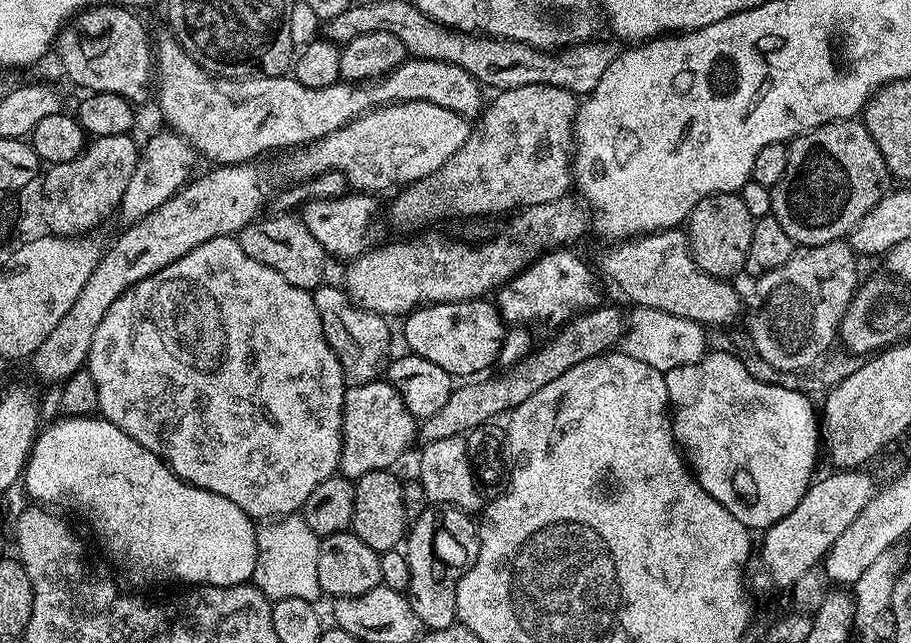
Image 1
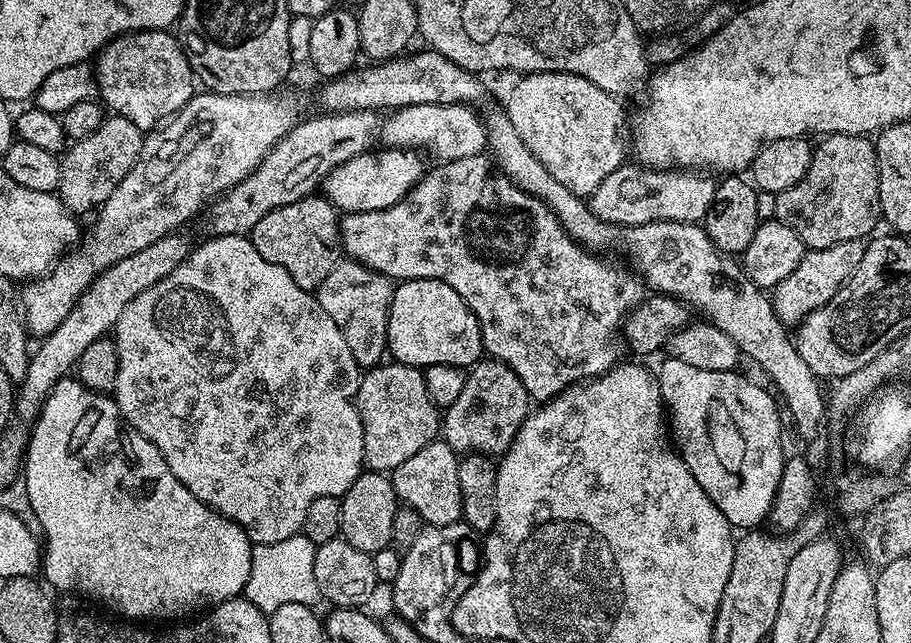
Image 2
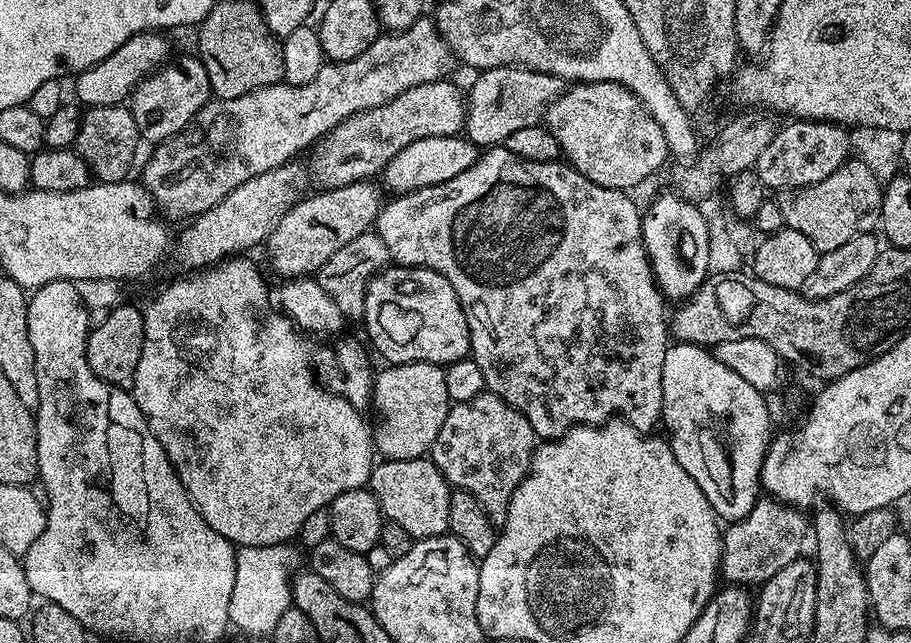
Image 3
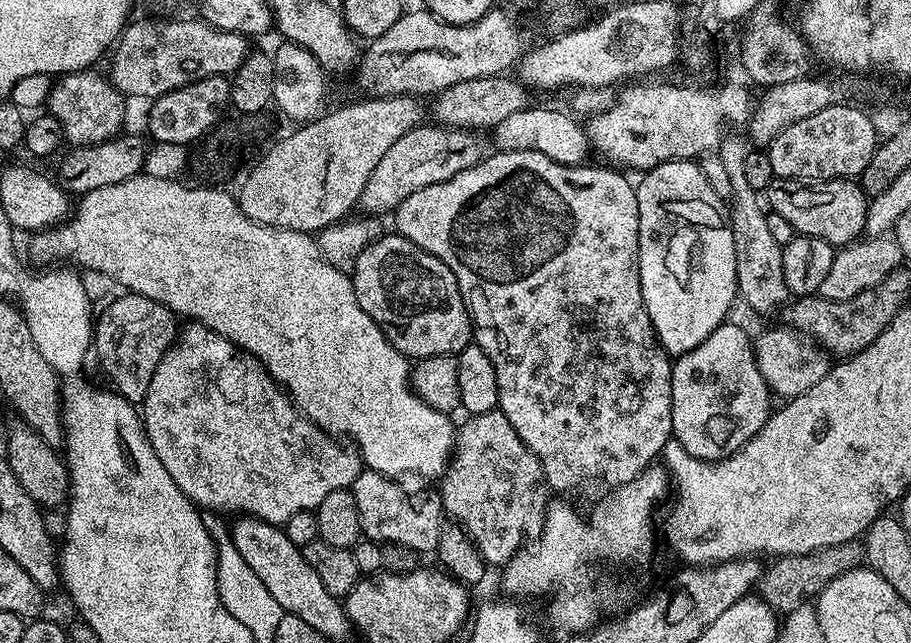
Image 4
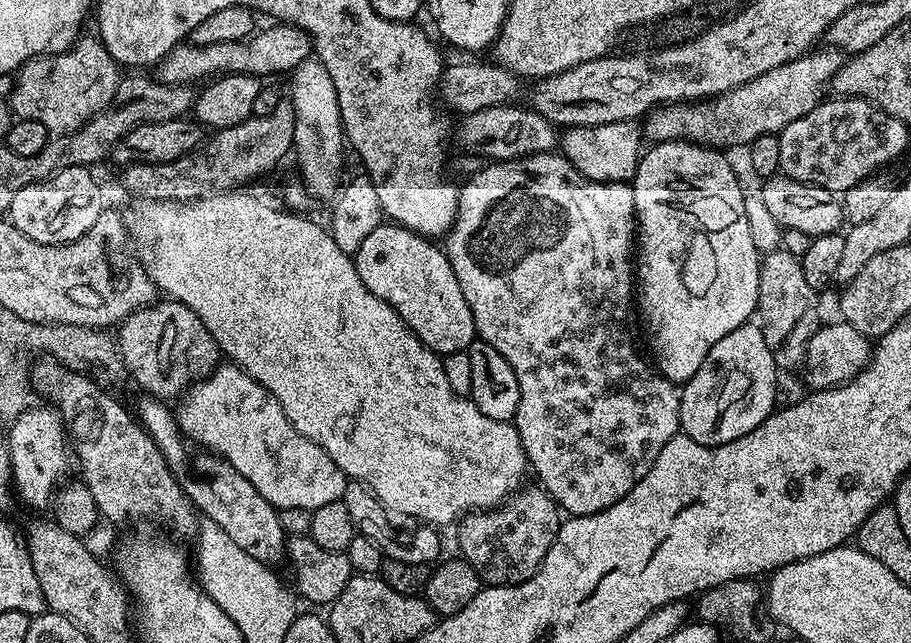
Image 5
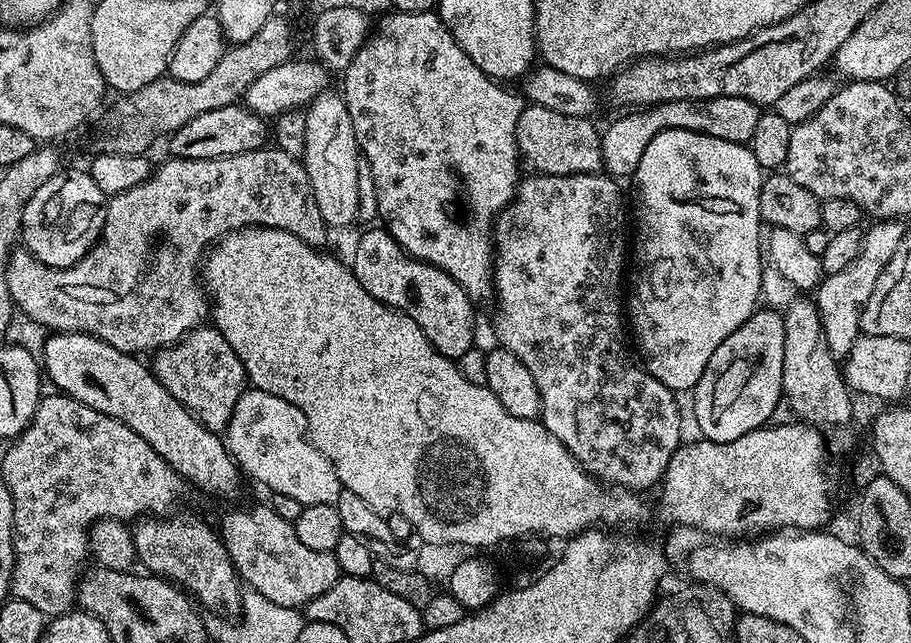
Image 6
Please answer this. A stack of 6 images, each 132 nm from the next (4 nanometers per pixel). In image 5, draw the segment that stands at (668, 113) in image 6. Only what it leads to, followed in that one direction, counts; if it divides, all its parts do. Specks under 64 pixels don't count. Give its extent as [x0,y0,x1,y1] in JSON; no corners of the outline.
[560,120,642,183]

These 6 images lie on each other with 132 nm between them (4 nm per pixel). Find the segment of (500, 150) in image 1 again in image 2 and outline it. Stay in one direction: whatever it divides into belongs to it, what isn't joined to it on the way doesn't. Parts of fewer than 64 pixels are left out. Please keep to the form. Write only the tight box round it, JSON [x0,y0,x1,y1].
[506,72,626,198]

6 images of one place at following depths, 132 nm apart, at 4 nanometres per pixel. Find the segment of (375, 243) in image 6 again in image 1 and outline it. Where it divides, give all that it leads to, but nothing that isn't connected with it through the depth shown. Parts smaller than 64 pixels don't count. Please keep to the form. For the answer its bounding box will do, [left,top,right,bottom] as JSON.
[403,299,506,378]

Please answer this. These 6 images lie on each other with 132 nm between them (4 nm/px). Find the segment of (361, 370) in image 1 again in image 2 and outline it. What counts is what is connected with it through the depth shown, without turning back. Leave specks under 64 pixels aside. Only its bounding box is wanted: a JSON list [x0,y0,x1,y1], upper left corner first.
[314,258,394,369]

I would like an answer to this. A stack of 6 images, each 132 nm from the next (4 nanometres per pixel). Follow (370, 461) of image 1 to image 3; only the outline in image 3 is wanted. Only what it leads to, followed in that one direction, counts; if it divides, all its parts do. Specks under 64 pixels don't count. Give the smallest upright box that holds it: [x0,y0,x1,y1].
[370,362,450,460]

